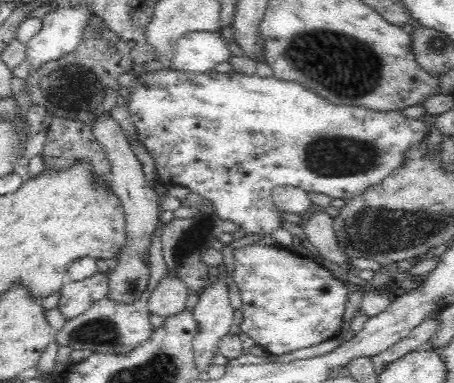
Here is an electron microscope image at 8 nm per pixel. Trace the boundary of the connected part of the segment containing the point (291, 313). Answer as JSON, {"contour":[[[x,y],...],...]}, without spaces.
{"contour":[[[246,245],[234,253],[230,277],[241,297],[241,333],[253,338],[269,355],[277,356],[338,336],[349,292],[323,265],[287,250]]]}

